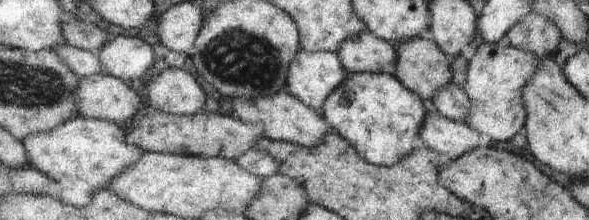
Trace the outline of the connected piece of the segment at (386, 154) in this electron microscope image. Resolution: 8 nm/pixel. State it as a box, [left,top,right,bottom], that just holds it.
[320,74,427,166]

